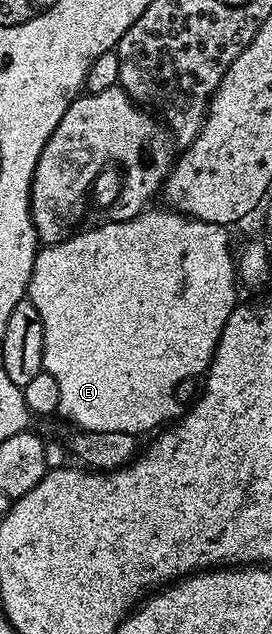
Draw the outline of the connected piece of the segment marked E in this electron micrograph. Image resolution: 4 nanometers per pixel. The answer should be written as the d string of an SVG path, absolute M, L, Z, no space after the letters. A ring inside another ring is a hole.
M171 208L152 209L145 209L144 213L139 214L137 218L131 218L125 222L111 220L112 222L106 223L105 226L96 226L93 230L81 229L79 232L73 233L72 237L64 242L59 242L53 246L44 246L36 251L26 298L27 301L34 304L34 308L38 308L38 316L42 316L44 369L50 372L50 376L54 376L54 380L58 380L58 388L62 388L59 417L69 418L80 430L126 432L127 434L143 436L147 430L153 429L152 431L155 431L157 428L171 423L182 410L182 403L176 399L178 384L182 380L196 378L207 371L208 365L212 363L218 340L222 336L222 328L226 324L232 309L238 305L238 297L236 298L238 279L234 250L228 247L229 231L218 224L210 224L197 218L190 218L188 215L181 214Z

